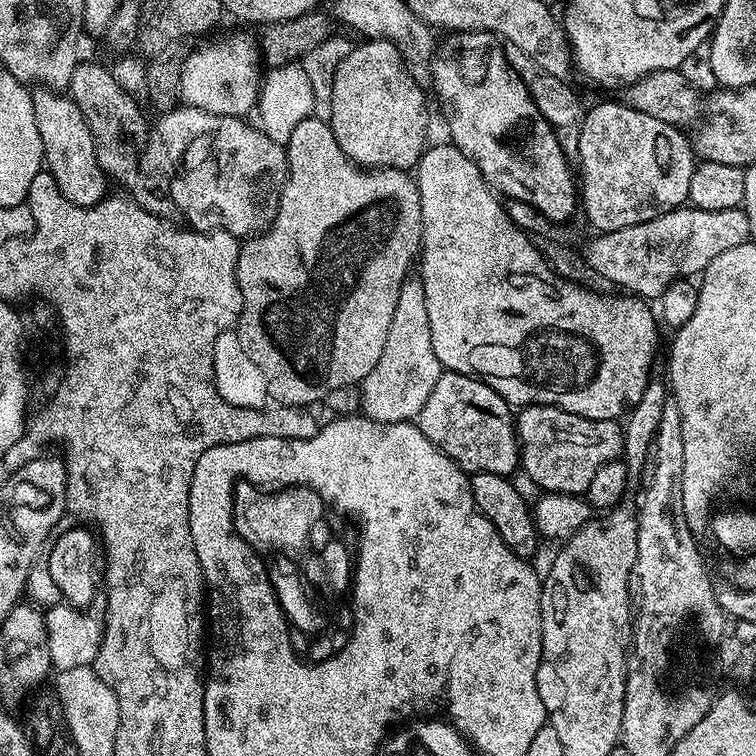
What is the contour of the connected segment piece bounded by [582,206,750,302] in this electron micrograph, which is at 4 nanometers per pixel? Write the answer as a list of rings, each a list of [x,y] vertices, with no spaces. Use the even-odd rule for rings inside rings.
[[[681,206],[678,208],[673,208],[672,211],[667,212],[666,214],[662,214],[658,218],[650,218],[650,222],[638,222],[638,226],[626,226],[622,230],[614,230],[613,232],[601,232],[599,234],[593,235],[593,240],[589,242],[588,245],[582,248],[582,253],[584,255],[584,261],[586,261],[590,267],[593,267],[594,270],[598,270],[599,274],[602,274],[605,278],[610,278],[610,281],[615,284],[617,289],[623,290],[625,293],[628,294],[635,294],[649,302],[655,301],[657,298],[664,295],[665,290],[669,288],[671,284],[675,284],[677,282],[683,281],[685,278],[692,278],[688,276],[696,276],[699,277],[701,273],[703,273],[705,268],[710,266],[710,262],[714,262],[714,258],[718,258],[718,254],[722,254],[726,250],[730,250],[734,246],[742,246],[743,244],[749,243],[750,240],[750,218],[744,213],[743,207],[738,208],[731,208],[730,210],[702,210],[701,208],[693,208],[691,206]]]

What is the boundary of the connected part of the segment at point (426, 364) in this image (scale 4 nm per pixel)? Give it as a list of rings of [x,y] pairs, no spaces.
[[[410,276],[399,291],[382,355],[366,379],[361,381],[361,413],[369,420],[387,424],[407,423],[419,417],[426,398],[443,371],[430,341],[425,290],[419,277]]]

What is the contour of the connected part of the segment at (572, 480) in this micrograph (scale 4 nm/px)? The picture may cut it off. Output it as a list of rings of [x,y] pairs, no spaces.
[[[529,404],[515,413],[516,441],[520,443],[520,467],[534,478],[545,493],[561,492],[567,496],[587,493],[594,473],[606,462],[617,459],[624,451],[624,433],[616,420],[591,420],[578,414],[570,414],[549,404]]]

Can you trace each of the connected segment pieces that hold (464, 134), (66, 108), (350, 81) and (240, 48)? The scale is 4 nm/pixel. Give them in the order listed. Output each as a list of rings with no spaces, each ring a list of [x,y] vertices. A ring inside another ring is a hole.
[[[454,32],[445,35],[442,43],[437,47],[436,59],[432,61],[432,88],[436,96],[440,99],[442,115],[446,121],[446,132],[451,143],[456,145],[458,150],[462,150],[462,154],[466,154],[466,158],[470,158],[478,166],[478,170],[484,175],[484,180],[488,183],[489,188],[495,190],[501,197],[507,198],[509,201],[518,203],[526,203],[538,210],[544,215],[548,222],[553,220],[568,220],[575,212],[578,212],[578,180],[574,175],[574,168],[568,165],[569,157],[562,152],[562,140],[555,128],[551,128],[546,122],[546,118],[542,118],[542,114],[538,110],[538,106],[534,106],[534,98],[530,94],[530,90],[522,82],[522,78],[510,66],[510,62],[506,62],[506,54],[504,53],[504,44],[490,32]]]
[[[36,86],[31,89],[31,94],[46,170],[54,178],[58,190],[70,198],[74,206],[94,206],[106,195],[106,177],[96,161],[94,138],[90,134],[90,126],[86,126],[82,110],[78,110],[71,96],[50,88]]]
[[[369,40],[357,43],[350,54],[346,54],[338,74],[334,74],[334,94],[330,105],[330,123],[338,146],[350,159],[362,168],[415,169],[426,147],[424,139],[430,136],[430,111],[424,101],[425,89],[410,78],[408,65],[402,54],[389,40]]]
[[[228,36],[192,52],[179,65],[179,99],[187,107],[219,116],[247,117],[260,97],[262,57],[259,43],[248,36]]]

